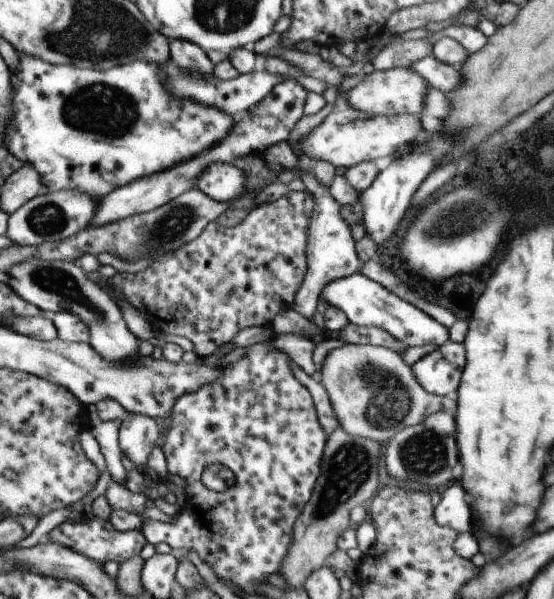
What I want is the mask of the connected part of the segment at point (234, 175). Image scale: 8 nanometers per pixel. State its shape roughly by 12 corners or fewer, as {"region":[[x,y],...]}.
{"region":[[216,162],[199,174],[195,188],[217,202],[239,198],[244,174]]}

